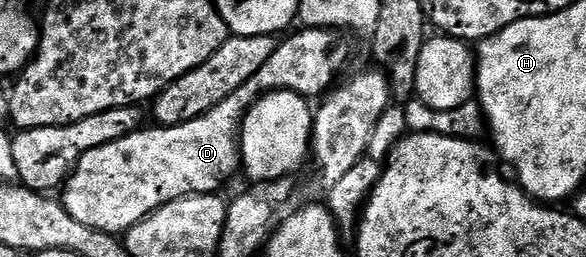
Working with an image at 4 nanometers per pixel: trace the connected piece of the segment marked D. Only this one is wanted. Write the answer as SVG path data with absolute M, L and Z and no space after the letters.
M327 27L300 30L294 30L286 43L278 42L263 69L207 113L174 127L146 126L119 141L88 151L73 168L60 192L59 198L67 213L91 229L120 236L171 201L188 195L220 192L220 187L239 171L239 121L258 98L271 91L294 91L306 97L328 92L333 78L349 59L348 34Z

